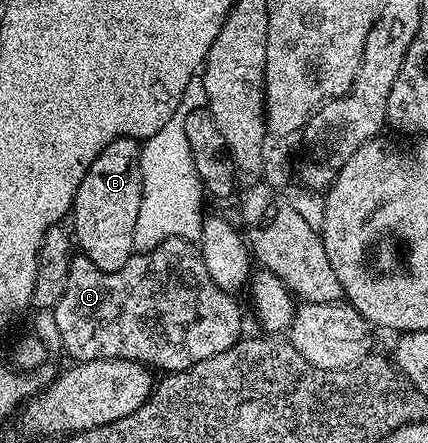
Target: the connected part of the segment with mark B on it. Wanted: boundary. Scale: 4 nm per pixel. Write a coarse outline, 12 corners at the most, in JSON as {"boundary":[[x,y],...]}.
{"boundary":[[141,144],[98,153],[72,202],[79,254],[117,271],[136,251]]}

